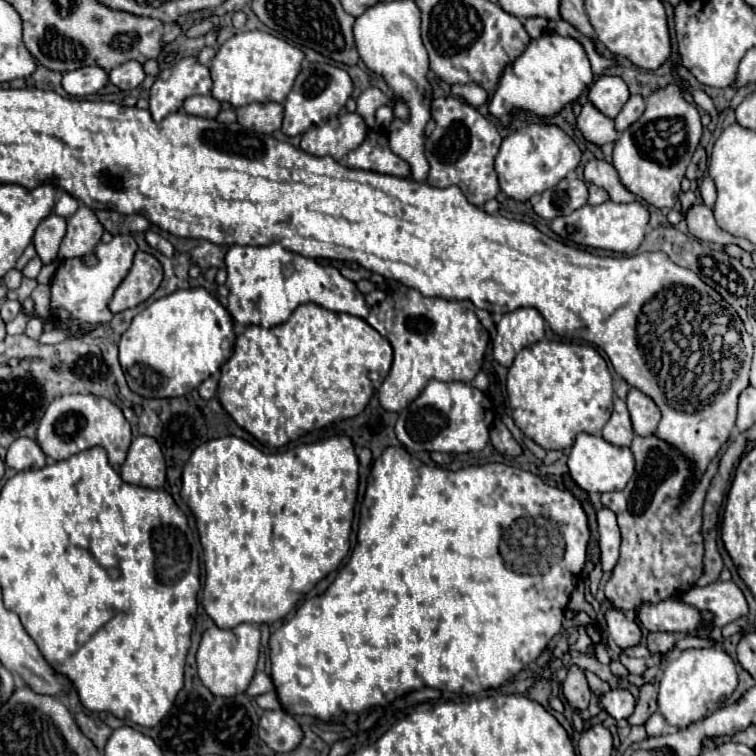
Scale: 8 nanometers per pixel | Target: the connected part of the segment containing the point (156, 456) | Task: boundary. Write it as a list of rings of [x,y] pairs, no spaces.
[[[140,435],[132,439],[128,457],[120,469],[120,475],[130,485],[162,487],[166,475],[166,463],[162,449],[154,437]]]

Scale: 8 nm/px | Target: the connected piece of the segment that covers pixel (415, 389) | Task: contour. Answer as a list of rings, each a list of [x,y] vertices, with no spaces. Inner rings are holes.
[[[406,285],[392,289],[382,303],[370,309],[366,321],[386,337],[394,349],[390,373],[378,389],[380,405],[386,411],[402,411],[408,407],[424,391],[430,379],[470,383],[476,377],[490,343],[490,335],[472,309],[474,305],[470,301],[424,297]]]

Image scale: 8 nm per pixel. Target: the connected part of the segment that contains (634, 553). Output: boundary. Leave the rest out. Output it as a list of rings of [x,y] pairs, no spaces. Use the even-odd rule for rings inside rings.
[[[736,431],[730,435],[726,445],[720,449],[720,453],[714,457],[714,461],[708,465],[708,469],[704,471],[704,475],[698,481],[694,481],[694,463],[674,445],[662,441],[658,435],[648,435],[648,437],[636,435],[632,439],[630,449],[636,457],[634,477],[628,481],[628,485],[624,489],[602,495],[602,503],[616,513],[620,535],[622,535],[620,559],[618,559],[618,563],[616,563],[616,567],[614,567],[606,587],[604,587],[608,601],[612,601],[616,609],[636,611],[642,603],[656,605],[656,603],[664,601],[668,595],[668,589],[690,589],[696,585],[696,581],[702,575],[702,557],[704,557],[704,543],[702,543],[704,495],[710,487],[712,477],[718,471],[720,457],[732,445],[734,437],[736,437]],[[690,485],[694,487],[692,491],[688,491]]]

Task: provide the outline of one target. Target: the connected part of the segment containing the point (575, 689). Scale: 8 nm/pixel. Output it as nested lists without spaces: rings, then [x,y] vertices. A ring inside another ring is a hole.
[[[570,665],[568,677],[566,677],[562,689],[564,689],[564,697],[568,699],[568,703],[574,709],[580,709],[582,711],[582,709],[588,707],[592,693],[590,693],[590,687],[588,687],[584,669],[580,669],[578,665]]]

